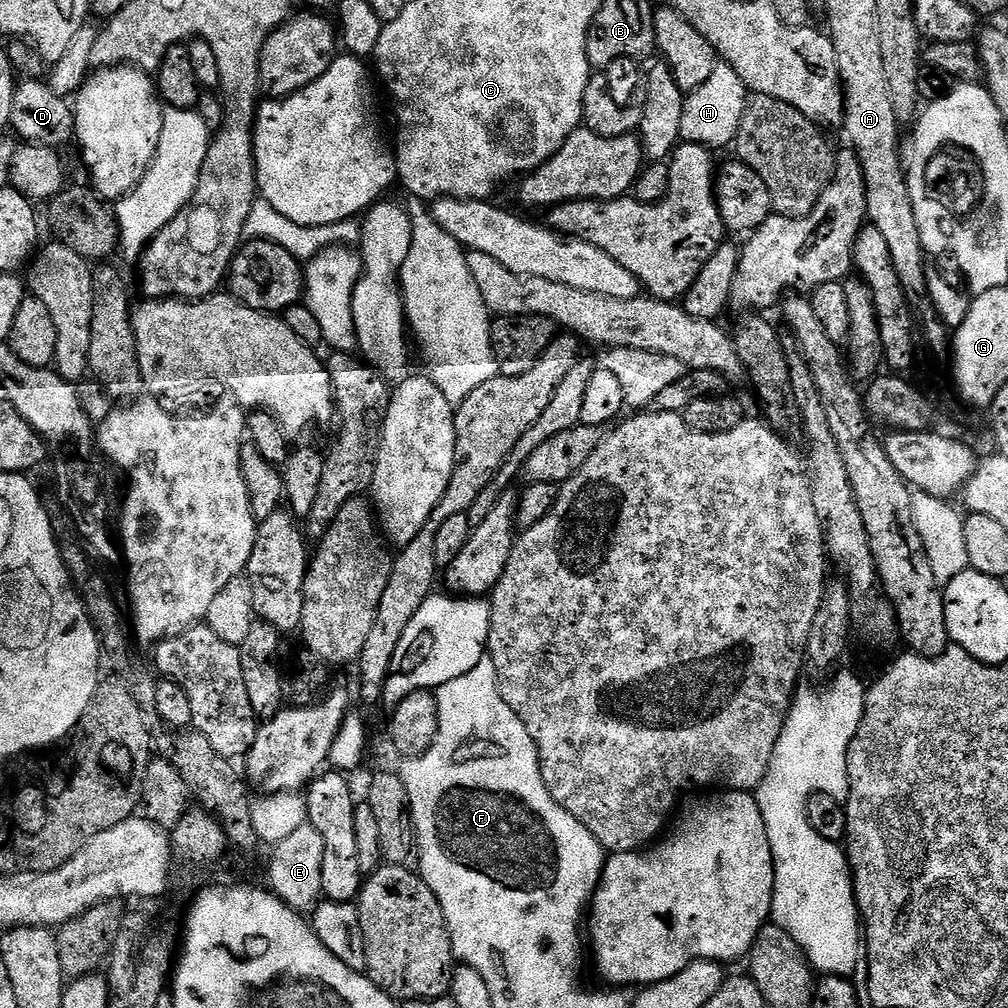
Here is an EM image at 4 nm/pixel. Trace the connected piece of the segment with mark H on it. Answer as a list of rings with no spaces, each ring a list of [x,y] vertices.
[[[717,63],[714,74],[698,86],[698,90],[687,93],[684,97],[684,109],[682,110],[682,134],[681,141],[690,144],[701,144],[713,150],[719,150],[733,143],[738,134],[738,126],[742,122],[742,114],[746,110],[749,98],[748,87],[730,70],[726,63]]]

